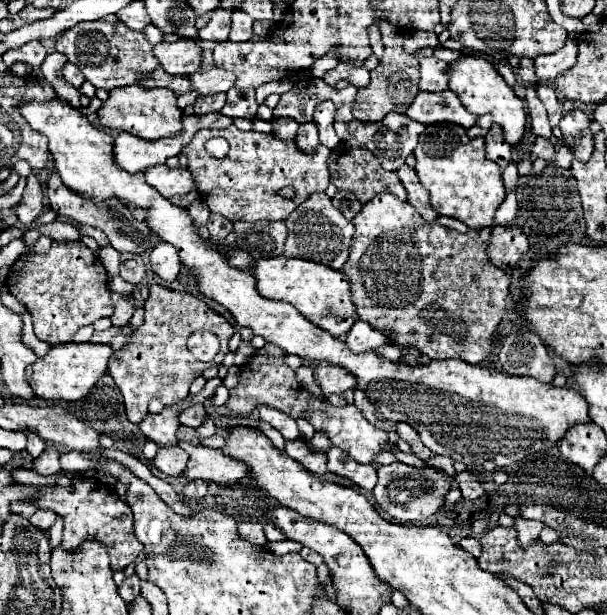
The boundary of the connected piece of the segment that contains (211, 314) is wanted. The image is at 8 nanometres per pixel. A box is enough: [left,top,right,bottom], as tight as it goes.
[109,285,235,423]

